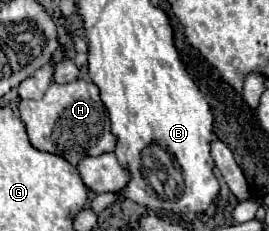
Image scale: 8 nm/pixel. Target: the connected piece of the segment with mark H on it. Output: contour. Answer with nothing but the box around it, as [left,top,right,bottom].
[18,78,118,166]

